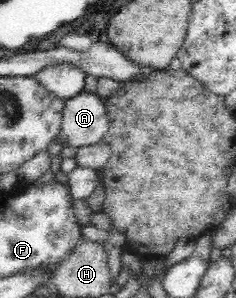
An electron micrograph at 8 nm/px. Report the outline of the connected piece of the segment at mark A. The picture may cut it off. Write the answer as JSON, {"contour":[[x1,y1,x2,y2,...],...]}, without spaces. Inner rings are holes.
{"contour":[[82,89,74,97,65,100,65,108,61,119,60,140,68,140,69,146,80,148,101,142,109,128,109,117,105,108,105,100,97,94,97,90]]}

